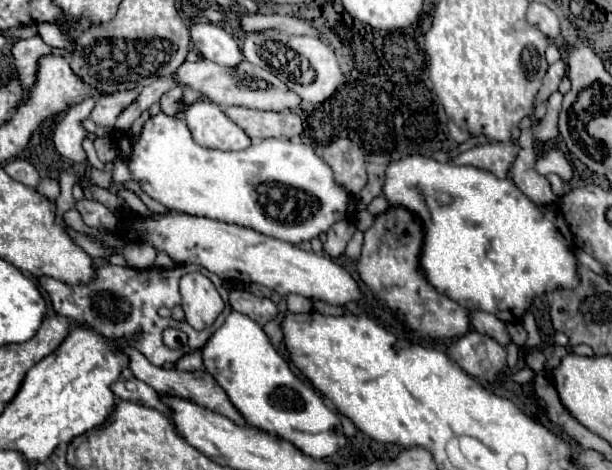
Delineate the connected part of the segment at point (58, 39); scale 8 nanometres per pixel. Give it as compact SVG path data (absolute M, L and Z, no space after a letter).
M39 24L37 28L39 28L41 38L43 38L49 46L63 48L65 44L69 44L69 40L59 32L59 28L57 28L57 26L53 26L53 24Z

